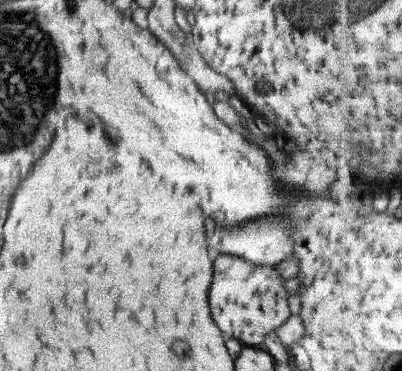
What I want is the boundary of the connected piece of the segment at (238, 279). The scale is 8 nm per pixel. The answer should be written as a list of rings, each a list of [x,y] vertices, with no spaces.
[[[220,254],[213,261],[214,283],[210,287],[210,309],[225,339],[239,339],[249,345],[264,343],[267,335],[290,317],[284,278],[273,266],[259,266],[244,258]]]

